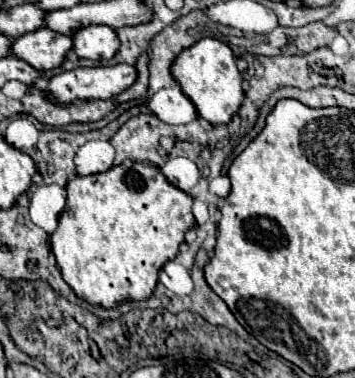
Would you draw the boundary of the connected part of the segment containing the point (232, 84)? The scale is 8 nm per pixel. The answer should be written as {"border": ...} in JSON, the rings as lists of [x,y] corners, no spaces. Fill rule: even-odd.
{"border":[[[205,37],[199,39],[193,47],[183,49],[171,61],[171,75],[179,83],[181,91],[191,99],[197,109],[197,115],[209,121],[211,125],[229,123],[239,105],[243,103],[243,89],[241,89],[241,75],[235,65],[233,51],[219,39]]]}

